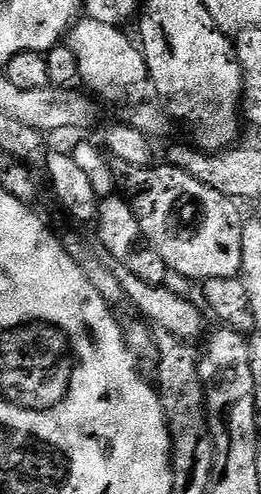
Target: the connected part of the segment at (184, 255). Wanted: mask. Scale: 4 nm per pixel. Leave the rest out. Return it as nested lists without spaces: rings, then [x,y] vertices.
[[[117,157],[111,161],[113,173],[119,182],[119,189],[133,207],[133,213],[141,228],[141,237],[152,249],[159,251],[174,274],[190,277],[193,281],[204,283],[211,279],[231,279],[241,272],[243,263],[243,231],[245,221],[239,210],[238,202],[233,198],[207,187],[207,183],[199,183],[195,175],[183,171],[177,165],[162,163],[152,167],[131,166]]]

